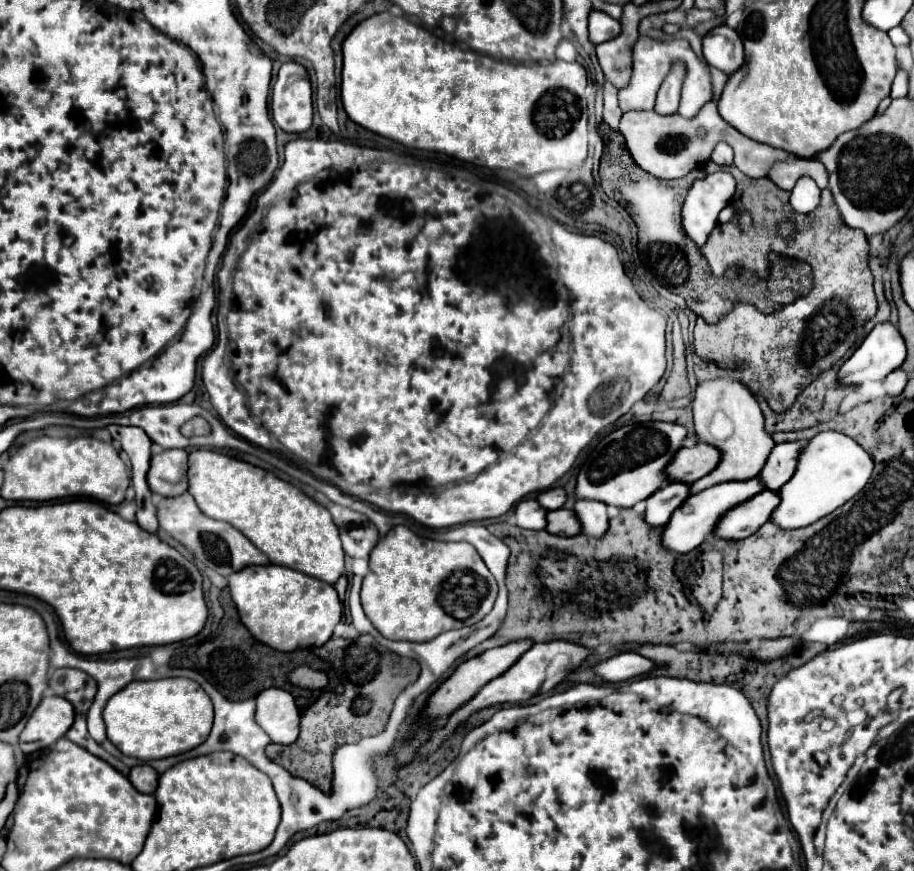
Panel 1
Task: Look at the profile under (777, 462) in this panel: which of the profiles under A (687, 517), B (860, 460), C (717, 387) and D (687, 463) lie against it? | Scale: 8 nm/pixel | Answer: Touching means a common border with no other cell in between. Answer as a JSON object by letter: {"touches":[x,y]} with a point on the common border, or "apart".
{"A":{"touches":[762,481]},"B":{"touches":[796,467]},"C":{"touches":[766,460]},"D":"apart"}

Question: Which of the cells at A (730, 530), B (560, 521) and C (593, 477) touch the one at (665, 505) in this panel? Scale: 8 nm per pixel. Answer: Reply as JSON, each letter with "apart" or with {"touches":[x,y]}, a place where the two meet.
{"A":"apart","B":"apart","C":{"touches":[657,490]}}

